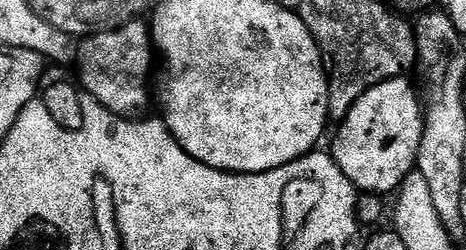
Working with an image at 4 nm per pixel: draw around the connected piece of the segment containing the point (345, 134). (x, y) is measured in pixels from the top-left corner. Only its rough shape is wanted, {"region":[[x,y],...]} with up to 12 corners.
{"region":[[404,76],[370,88],[330,153],[357,191],[413,173],[422,98]]}

